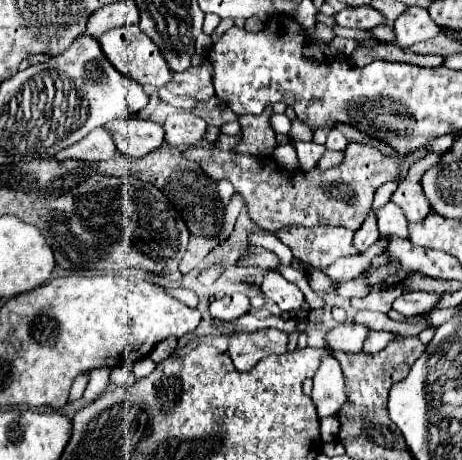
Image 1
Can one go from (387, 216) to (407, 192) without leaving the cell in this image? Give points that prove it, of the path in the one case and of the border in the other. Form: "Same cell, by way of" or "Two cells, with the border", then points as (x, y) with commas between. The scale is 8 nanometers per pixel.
Two cells, with the border (391, 200), (392, 203), (402, 208), (409, 222)

